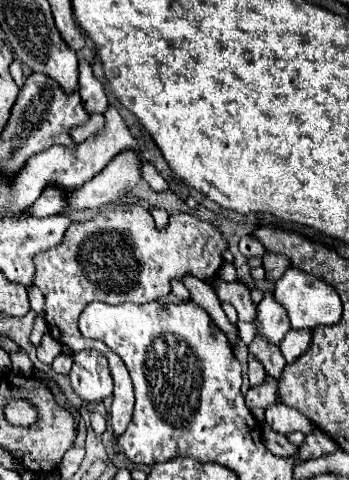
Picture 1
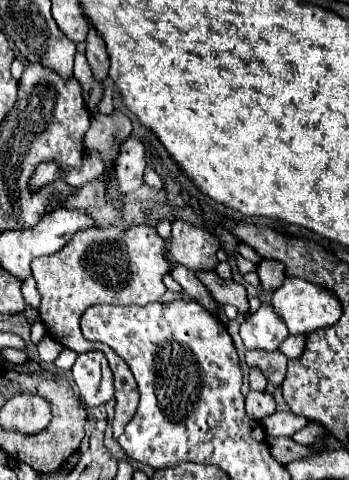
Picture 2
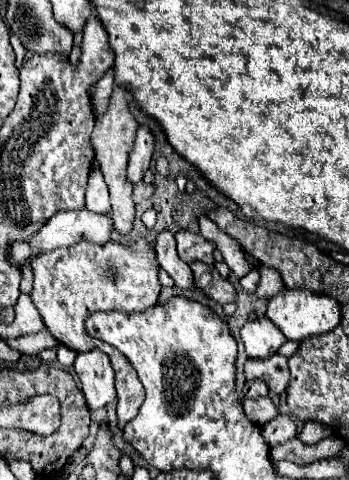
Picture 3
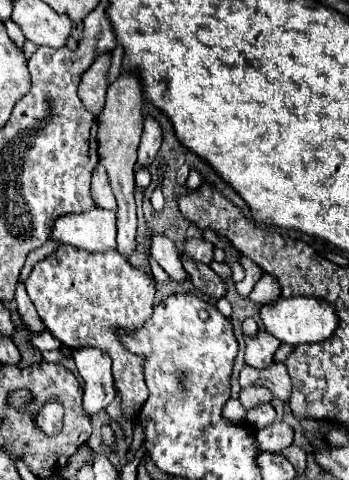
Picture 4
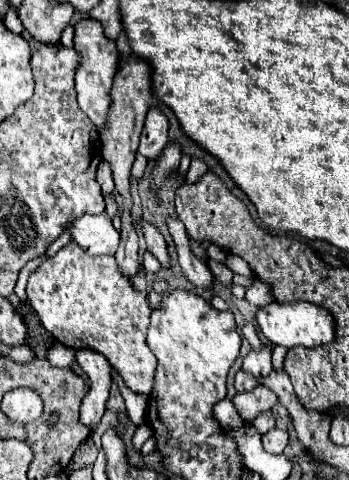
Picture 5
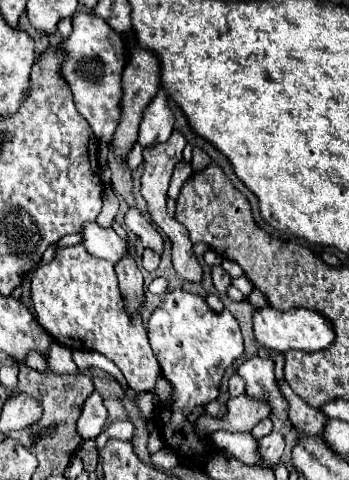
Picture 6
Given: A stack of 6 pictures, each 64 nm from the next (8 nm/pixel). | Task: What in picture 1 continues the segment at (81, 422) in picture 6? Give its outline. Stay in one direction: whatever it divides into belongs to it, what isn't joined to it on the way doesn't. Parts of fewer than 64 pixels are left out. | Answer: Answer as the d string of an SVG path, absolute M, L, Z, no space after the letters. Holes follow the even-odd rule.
M82 350L72 354L72 370L68 374L74 392L94 404L106 396L112 396L112 378L108 372L108 364L98 350Z

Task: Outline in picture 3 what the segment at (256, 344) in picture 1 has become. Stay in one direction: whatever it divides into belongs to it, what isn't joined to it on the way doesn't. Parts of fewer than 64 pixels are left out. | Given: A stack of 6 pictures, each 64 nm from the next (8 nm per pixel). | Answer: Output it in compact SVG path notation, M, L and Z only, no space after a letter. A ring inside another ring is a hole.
M272 354L270 358L246 358L246 378L264 378L268 388L276 394L282 394L286 390L286 382L290 380L288 372L288 358L280 354Z

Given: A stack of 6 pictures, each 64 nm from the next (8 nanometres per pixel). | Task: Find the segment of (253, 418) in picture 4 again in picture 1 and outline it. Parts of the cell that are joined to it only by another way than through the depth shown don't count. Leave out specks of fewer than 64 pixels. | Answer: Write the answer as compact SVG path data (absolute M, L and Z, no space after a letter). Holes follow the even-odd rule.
M268 378L268 380L264 380L262 384L252 386L252 388L248 390L248 394L246 394L246 404L248 404L250 408L256 408L256 406L266 408L268 404L274 404L274 402L276 402L276 390L278 390L278 380Z

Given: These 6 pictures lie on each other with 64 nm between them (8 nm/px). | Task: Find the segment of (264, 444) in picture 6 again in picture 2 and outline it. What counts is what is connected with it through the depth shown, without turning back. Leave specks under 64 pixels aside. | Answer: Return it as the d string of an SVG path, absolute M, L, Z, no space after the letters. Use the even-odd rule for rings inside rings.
M274 412L262 420L262 426L268 436L292 436L298 430L302 430L308 424L304 416L298 416L294 412Z

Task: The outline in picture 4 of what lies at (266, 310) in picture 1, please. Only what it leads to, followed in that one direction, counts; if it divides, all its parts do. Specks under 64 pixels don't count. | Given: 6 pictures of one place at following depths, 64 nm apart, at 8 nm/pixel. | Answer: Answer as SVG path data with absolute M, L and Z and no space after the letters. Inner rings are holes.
M272 334L244 336L244 340L246 340L246 364L250 364L254 368L264 368L264 364L272 364L274 352L282 344Z

